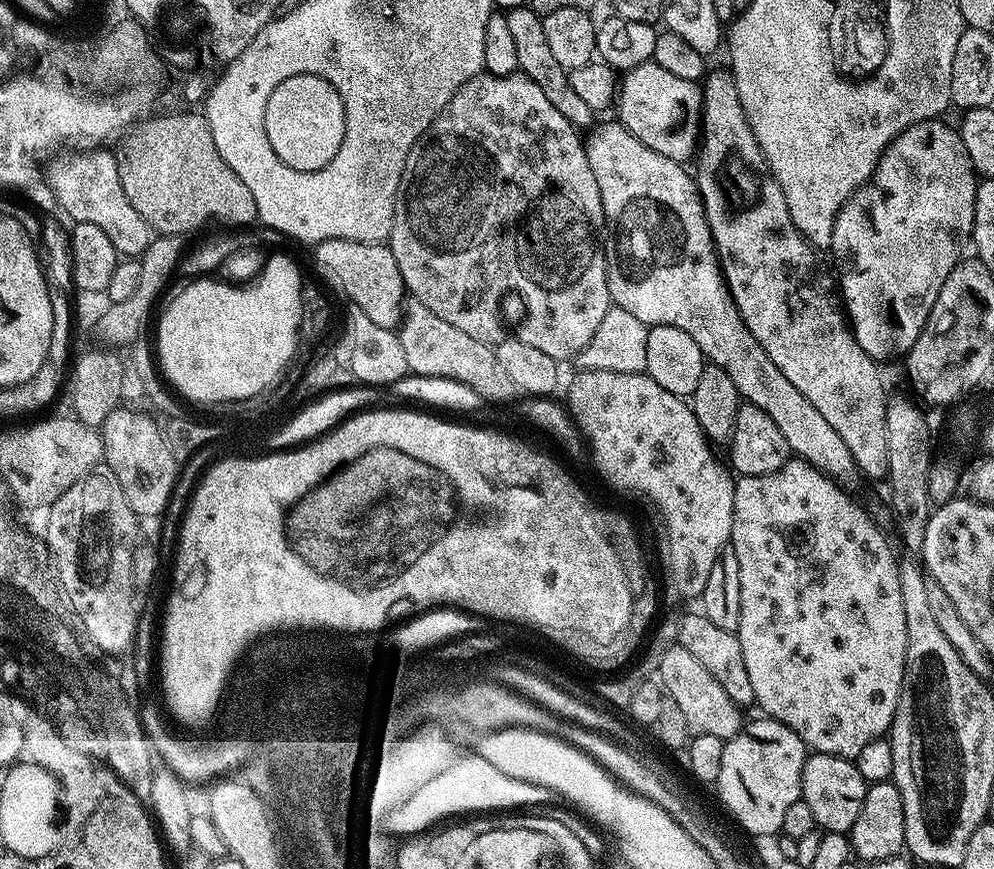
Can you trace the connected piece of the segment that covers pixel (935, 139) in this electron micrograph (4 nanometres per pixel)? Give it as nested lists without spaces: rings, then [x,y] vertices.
[[[943,119],[923,120],[917,124],[911,124],[902,134],[898,134],[880,153],[880,160],[876,163],[875,171],[869,183],[860,185],[848,200],[840,207],[836,215],[836,221],[832,226],[832,243],[830,251],[840,267],[838,272],[838,292],[842,297],[842,303],[846,309],[846,315],[850,321],[856,341],[866,350],[866,354],[877,361],[884,362],[887,356],[903,357],[914,342],[919,338],[920,331],[924,328],[926,318],[930,310],[934,310],[934,298],[938,298],[938,290],[942,290],[942,282],[946,282],[946,274],[954,270],[956,263],[965,255],[964,244],[972,238],[974,226],[974,202],[976,201],[976,186],[978,177],[976,171],[970,166],[970,157],[966,155],[966,146],[962,146],[962,138],[955,127],[943,124]]]

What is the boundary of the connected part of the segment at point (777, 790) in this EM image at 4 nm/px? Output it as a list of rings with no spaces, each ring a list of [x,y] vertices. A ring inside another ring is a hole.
[[[763,719],[752,720],[749,724],[747,721],[746,730],[741,730],[724,741],[722,762],[714,783],[718,797],[727,805],[731,805],[734,812],[737,812],[745,833],[752,838],[772,835],[775,837],[780,832],[782,817],[786,814],[787,808],[794,806],[794,802],[802,798],[800,778],[806,755],[806,745],[802,742],[802,738],[798,738],[798,734],[794,734],[794,730],[790,730],[777,720]]]

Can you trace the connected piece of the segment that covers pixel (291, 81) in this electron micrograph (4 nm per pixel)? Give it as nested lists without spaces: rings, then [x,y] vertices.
[[[294,75],[279,83],[266,102],[264,129],[271,148],[288,168],[299,172],[322,169],[341,148],[345,134],[345,110],[337,92],[317,75]]]

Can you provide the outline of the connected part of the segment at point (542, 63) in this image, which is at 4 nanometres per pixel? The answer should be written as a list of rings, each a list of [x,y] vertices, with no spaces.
[[[527,5],[511,8],[505,13],[505,16],[509,23],[510,36],[514,41],[514,50],[517,51],[518,70],[541,87],[542,94],[545,94],[546,98],[569,122],[577,128],[591,127],[596,118],[595,113],[574,92],[574,88],[569,84],[569,71],[559,65],[554,53],[551,52],[550,45],[547,43],[543,19]]]

